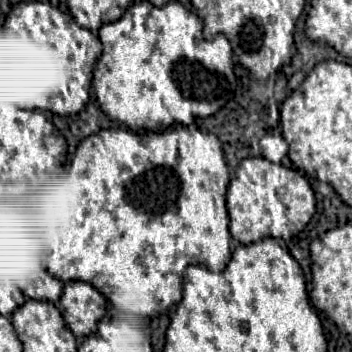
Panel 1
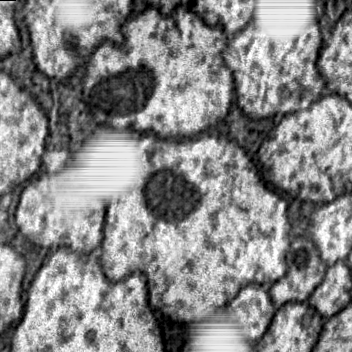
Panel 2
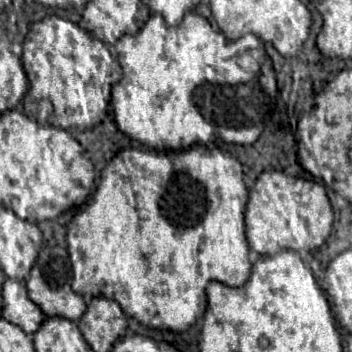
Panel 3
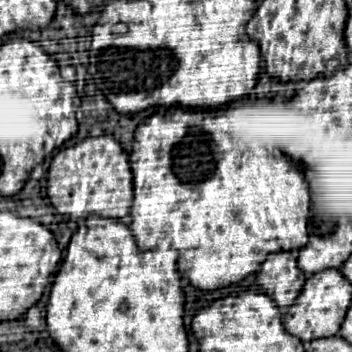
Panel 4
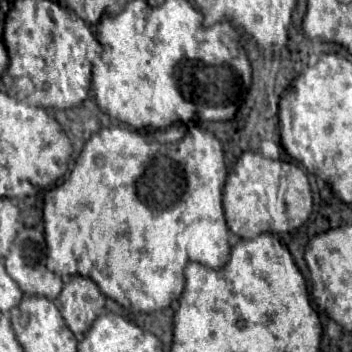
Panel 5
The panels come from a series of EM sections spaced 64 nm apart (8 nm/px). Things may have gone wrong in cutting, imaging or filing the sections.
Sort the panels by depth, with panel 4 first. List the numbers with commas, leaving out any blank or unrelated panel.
4, 3, 5, 2, 1

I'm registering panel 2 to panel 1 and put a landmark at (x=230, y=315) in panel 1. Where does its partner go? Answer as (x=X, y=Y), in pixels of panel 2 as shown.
(x=102, y=326)

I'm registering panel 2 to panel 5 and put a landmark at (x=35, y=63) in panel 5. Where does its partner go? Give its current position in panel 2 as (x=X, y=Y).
(x=290, y=68)

